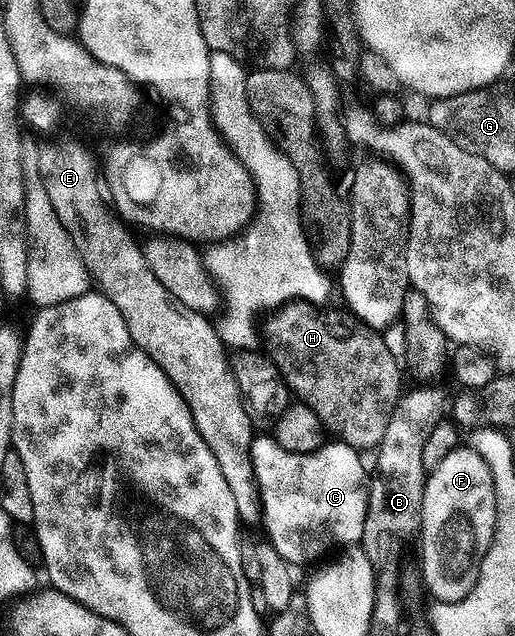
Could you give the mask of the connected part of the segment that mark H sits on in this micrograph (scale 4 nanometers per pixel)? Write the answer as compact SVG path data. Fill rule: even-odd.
M304 303L281 306L267 318L268 322L263 322L262 347L267 350L264 350L267 358L275 362L284 376L289 394L299 404L310 407L310 411L322 419L325 430L333 438L346 442L351 449L357 451L375 450L382 443L382 435L386 435L386 423L390 423L390 415L402 395L401 362L390 355L379 332L357 327L343 312L318 313L314 309L317 308Z

